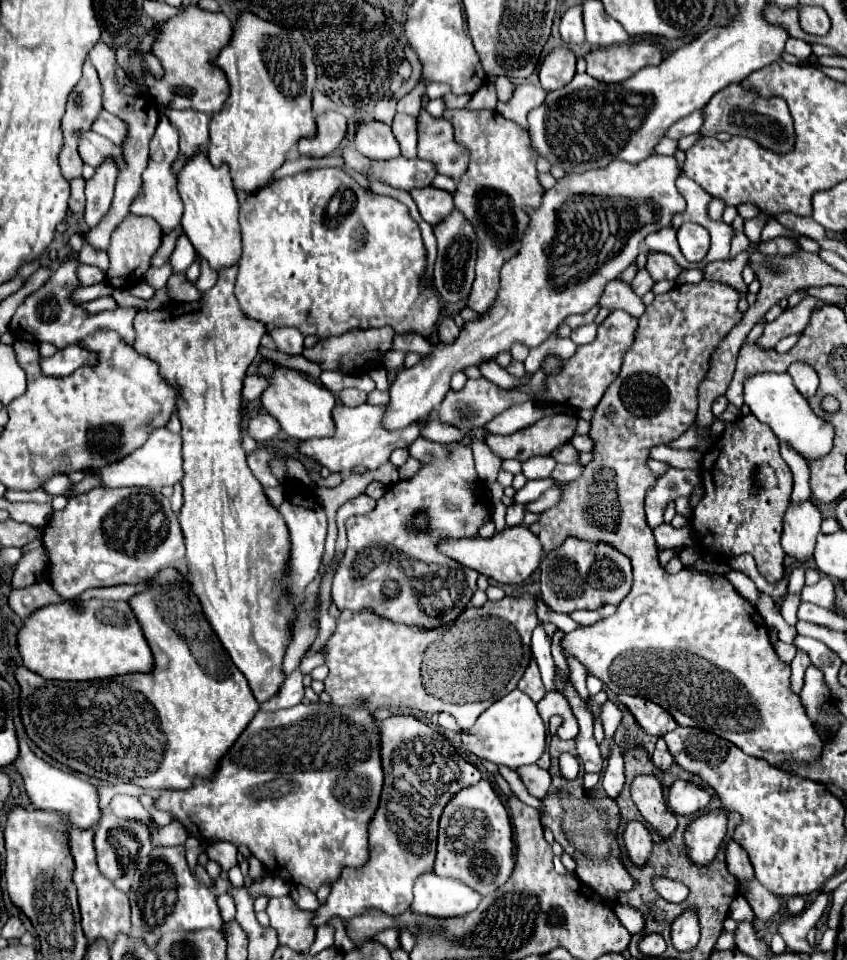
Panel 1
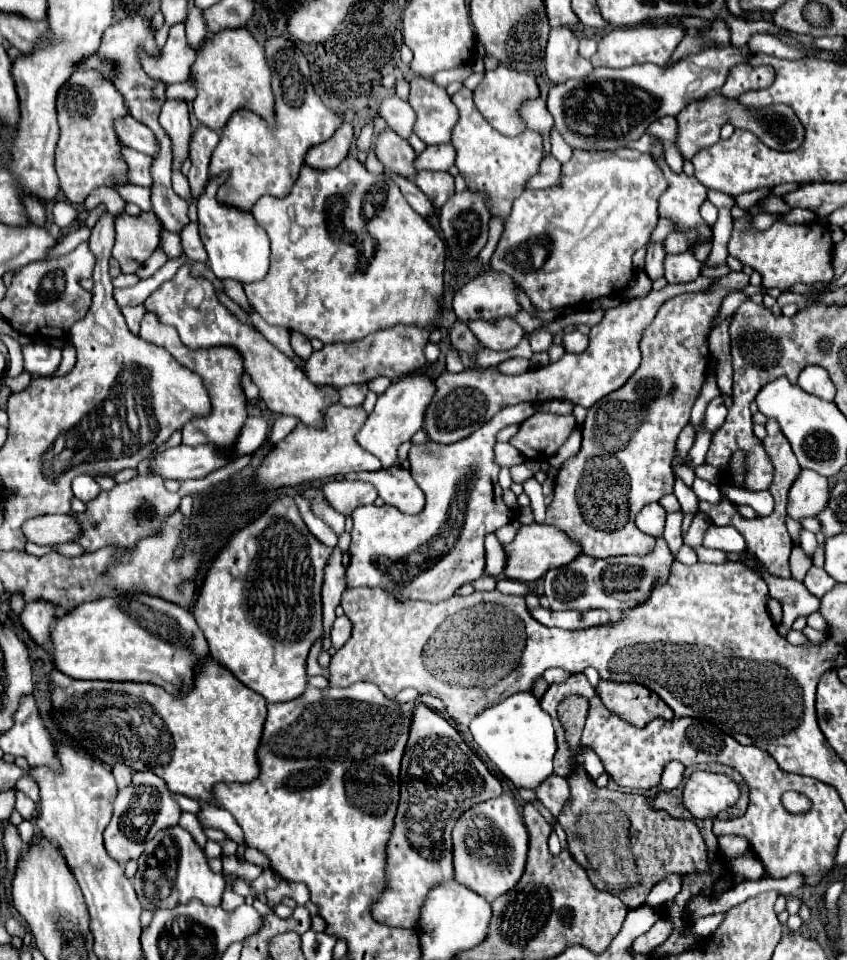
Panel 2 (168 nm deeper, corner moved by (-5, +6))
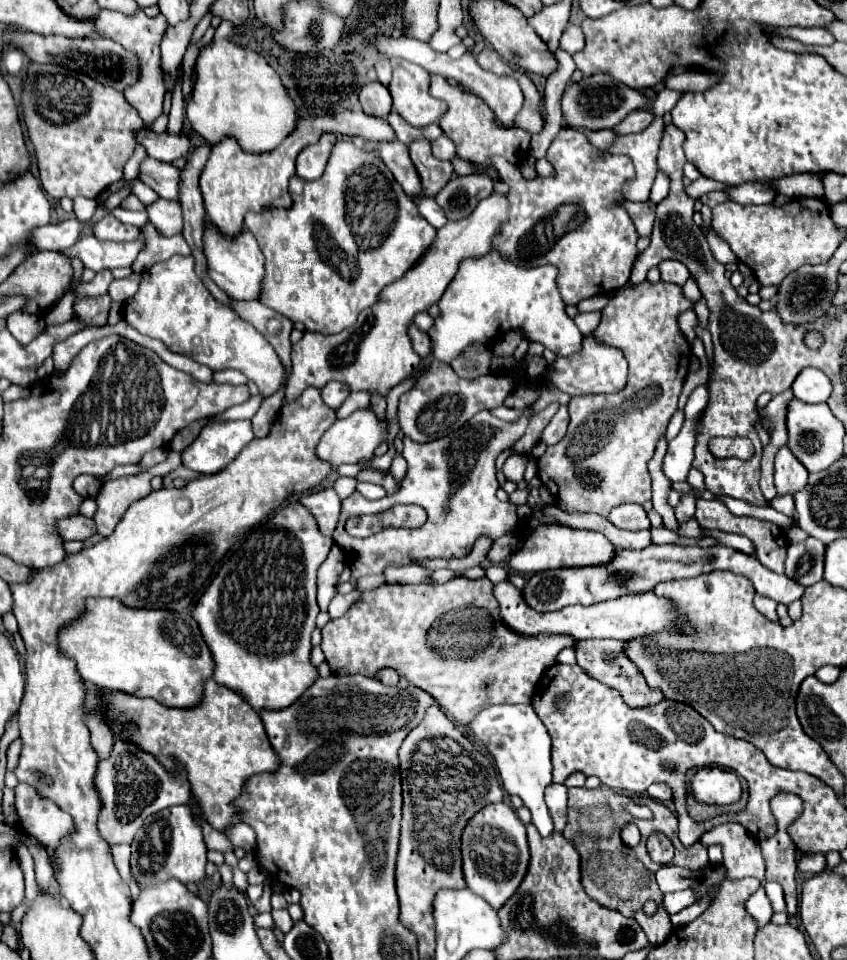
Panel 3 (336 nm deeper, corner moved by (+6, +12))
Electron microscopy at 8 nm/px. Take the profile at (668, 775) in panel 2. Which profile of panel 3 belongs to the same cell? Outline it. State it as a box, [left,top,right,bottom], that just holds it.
[648,784,672,802]

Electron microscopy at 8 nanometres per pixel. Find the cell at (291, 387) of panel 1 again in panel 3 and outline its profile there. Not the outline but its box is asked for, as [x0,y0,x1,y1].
[124,256,288,398]

